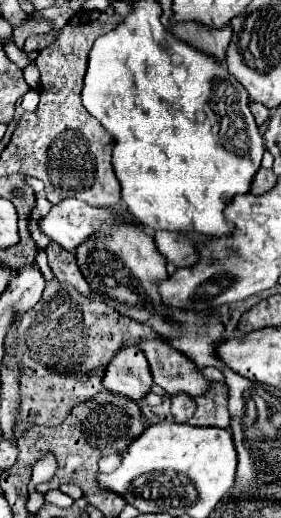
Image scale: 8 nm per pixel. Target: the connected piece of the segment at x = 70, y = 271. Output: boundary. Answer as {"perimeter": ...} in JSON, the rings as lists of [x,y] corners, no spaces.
{"perimeter":[[[51,241],[47,247],[47,257],[49,257],[49,267],[53,269],[55,277],[61,281],[61,283],[71,283],[73,287],[77,287],[79,293],[83,295],[91,295],[91,289],[89,285],[85,283],[77,263],[75,263],[75,255],[71,251],[65,251],[61,249],[61,245],[57,245],[55,241]]]}

